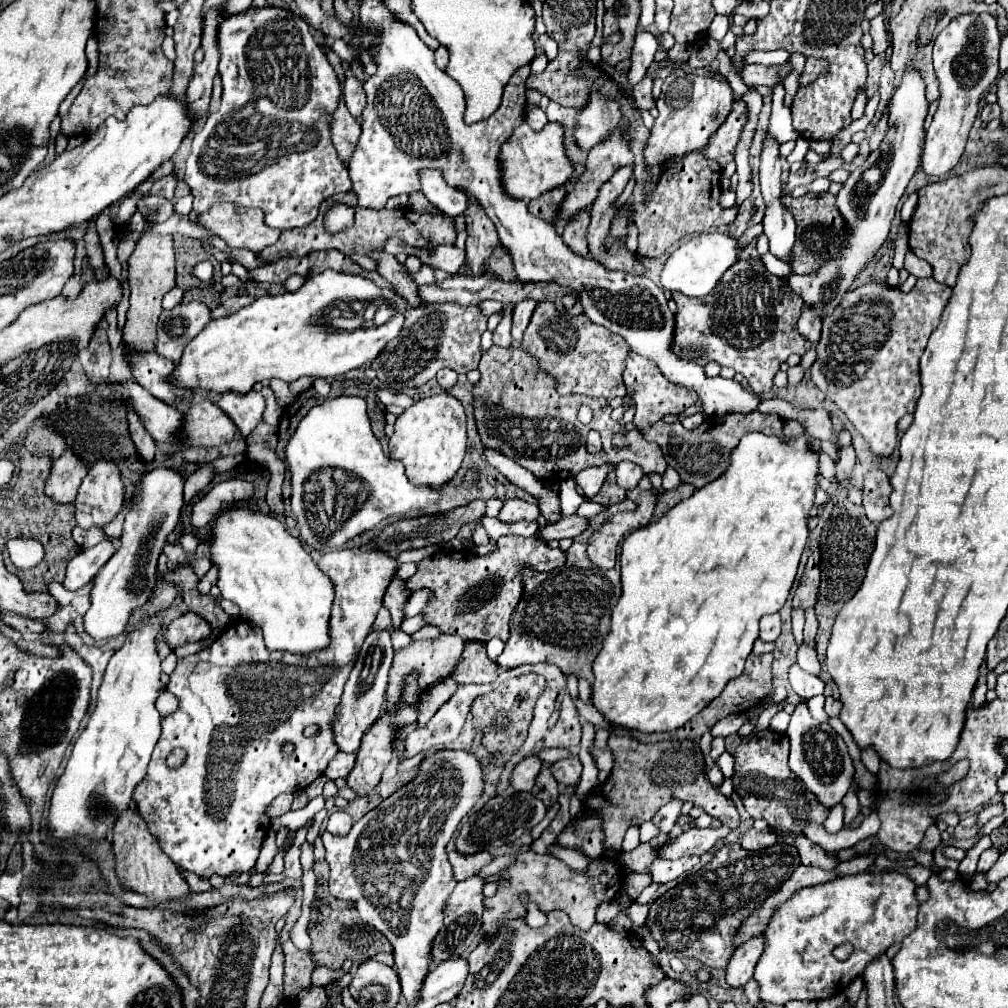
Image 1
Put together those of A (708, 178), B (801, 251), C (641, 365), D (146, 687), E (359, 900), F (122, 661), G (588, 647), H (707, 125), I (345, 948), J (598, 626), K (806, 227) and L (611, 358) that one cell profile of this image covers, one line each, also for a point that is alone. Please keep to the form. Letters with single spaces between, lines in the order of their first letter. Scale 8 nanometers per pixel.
A
B K
C
D F
E
G J
H
I
L

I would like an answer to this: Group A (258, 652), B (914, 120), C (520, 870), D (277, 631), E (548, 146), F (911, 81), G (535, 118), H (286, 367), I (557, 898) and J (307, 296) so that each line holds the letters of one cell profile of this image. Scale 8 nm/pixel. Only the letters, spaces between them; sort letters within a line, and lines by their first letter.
A
B F
C I
D
E
G
H J

